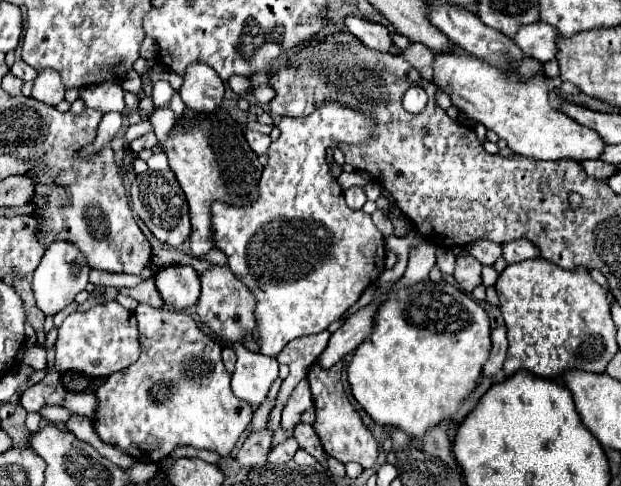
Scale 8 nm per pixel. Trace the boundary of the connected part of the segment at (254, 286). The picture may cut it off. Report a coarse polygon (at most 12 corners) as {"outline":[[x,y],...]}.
{"outline":[[375,113],[281,117],[259,199],[213,205],[213,239],[257,297],[275,357],[385,269],[326,150]]}

